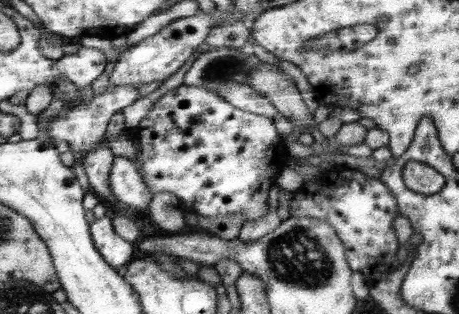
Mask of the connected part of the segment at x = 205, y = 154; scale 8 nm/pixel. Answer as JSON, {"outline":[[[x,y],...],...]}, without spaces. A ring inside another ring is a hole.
{"outline":[[[181,84],[167,92],[153,106],[141,123],[129,131],[136,147],[137,161],[141,165],[144,182],[150,193],[173,193],[184,210],[205,217],[237,213],[246,221],[259,219],[267,213],[267,193],[274,185],[277,173],[287,167],[291,157],[285,152],[273,120],[247,110],[238,109],[213,90]]]}

